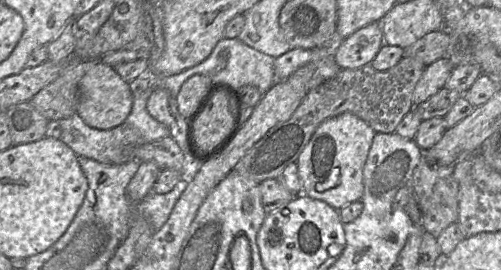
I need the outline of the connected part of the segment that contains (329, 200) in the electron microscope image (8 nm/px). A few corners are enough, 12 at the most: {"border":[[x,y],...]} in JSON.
{"border":[[350,112],[322,122],[296,161],[302,193],[361,201],[375,133]]}

